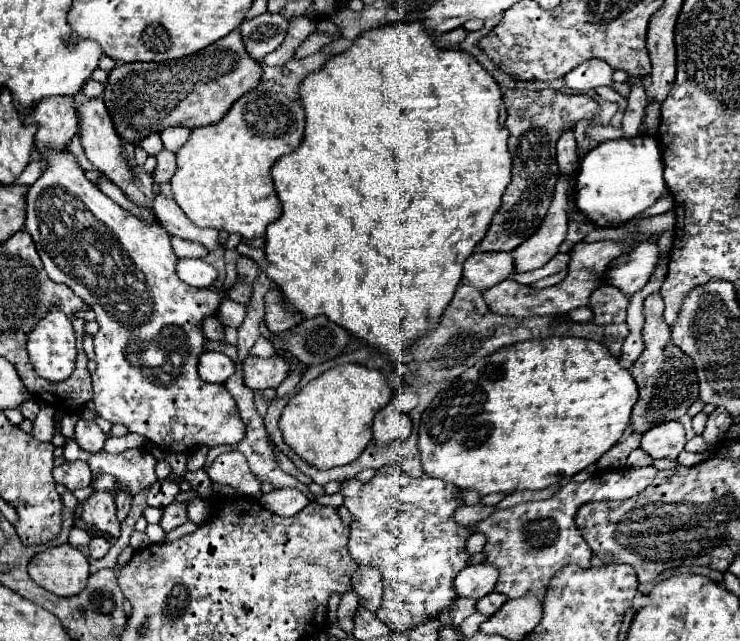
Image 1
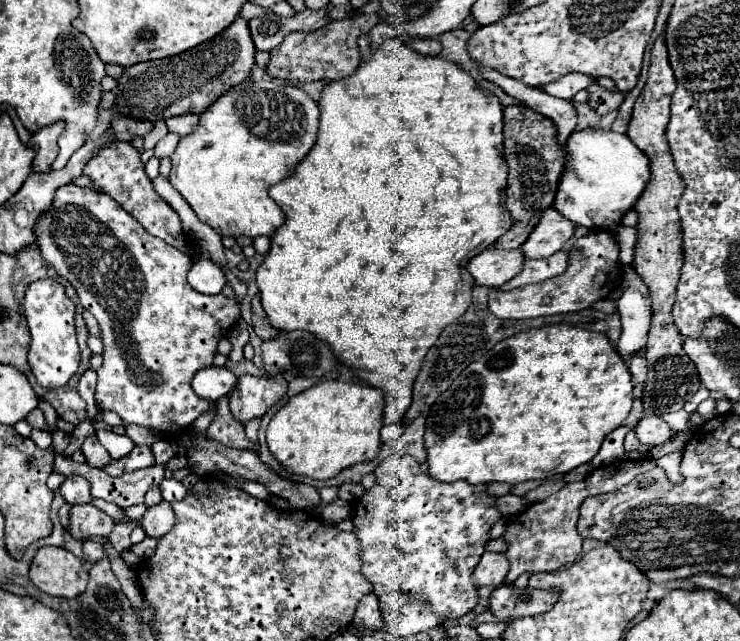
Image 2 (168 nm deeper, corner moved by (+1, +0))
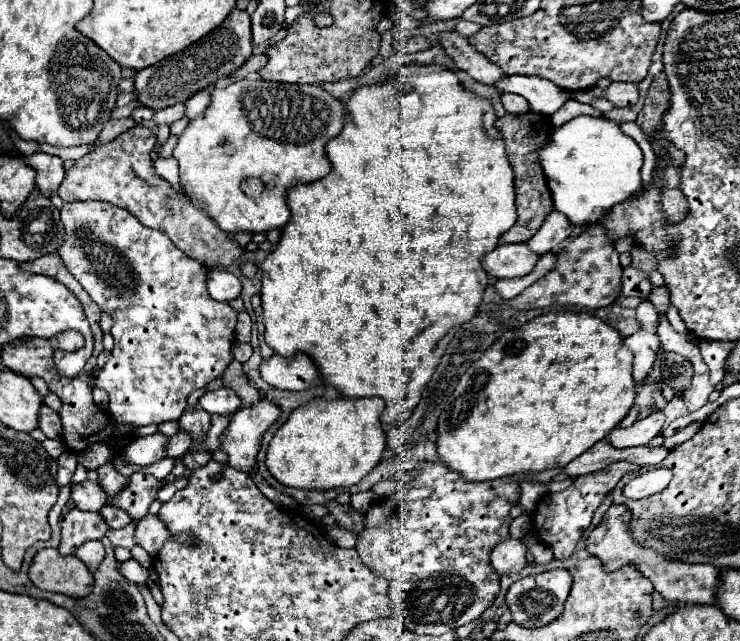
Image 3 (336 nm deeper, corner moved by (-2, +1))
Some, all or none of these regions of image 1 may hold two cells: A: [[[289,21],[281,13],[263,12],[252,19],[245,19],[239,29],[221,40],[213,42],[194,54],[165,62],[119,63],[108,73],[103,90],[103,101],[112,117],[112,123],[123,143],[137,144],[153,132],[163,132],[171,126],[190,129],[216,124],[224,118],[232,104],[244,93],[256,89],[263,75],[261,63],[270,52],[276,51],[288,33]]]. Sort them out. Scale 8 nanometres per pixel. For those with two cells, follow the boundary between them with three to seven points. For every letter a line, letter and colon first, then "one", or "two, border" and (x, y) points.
A: two, border (239, 29), (238, 32), (246, 52), (260, 63)

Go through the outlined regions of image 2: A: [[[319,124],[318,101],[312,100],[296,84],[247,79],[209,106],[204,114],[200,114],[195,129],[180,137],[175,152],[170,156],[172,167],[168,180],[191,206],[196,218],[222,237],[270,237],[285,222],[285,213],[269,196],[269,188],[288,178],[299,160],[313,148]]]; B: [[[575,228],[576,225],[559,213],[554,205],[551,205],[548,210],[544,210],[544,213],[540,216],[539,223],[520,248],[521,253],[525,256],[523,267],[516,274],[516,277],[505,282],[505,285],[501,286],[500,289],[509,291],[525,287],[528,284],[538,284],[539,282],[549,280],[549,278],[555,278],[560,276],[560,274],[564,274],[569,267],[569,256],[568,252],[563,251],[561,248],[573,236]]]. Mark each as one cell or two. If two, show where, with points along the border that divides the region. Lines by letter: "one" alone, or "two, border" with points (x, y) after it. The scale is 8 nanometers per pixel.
A: one
B: two, border (561, 250), (559, 249), (541, 259), (525, 259)

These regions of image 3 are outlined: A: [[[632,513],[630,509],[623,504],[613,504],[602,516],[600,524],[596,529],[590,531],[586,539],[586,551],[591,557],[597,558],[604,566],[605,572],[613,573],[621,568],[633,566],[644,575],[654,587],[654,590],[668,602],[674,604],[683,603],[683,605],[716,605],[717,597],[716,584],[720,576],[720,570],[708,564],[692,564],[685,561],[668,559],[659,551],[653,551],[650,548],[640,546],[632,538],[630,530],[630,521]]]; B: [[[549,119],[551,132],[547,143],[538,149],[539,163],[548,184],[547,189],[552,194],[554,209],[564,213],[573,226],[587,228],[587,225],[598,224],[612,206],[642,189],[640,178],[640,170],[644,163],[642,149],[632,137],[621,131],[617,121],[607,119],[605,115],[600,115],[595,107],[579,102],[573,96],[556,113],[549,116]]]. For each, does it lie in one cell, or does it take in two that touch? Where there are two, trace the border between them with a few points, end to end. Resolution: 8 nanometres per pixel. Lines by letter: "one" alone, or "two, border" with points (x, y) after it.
A: one
B: two, border (599, 115), (579, 114), (562, 124), (551, 126)

